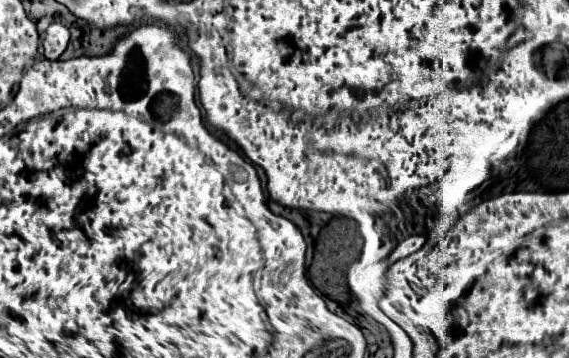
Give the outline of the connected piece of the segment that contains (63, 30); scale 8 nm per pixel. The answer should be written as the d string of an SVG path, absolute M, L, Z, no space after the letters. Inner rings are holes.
M51 23L47 29L47 37L43 41L45 47L45 57L47 59L59 59L59 55L67 49L69 43L69 29L61 23Z

